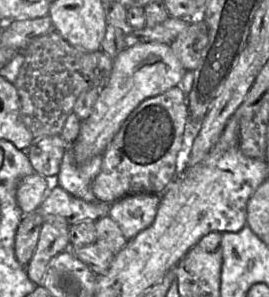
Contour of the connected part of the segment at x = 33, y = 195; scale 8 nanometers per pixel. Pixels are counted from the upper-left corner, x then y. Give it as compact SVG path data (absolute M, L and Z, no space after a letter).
M37 173L25 176L18 184L16 199L24 214L35 212L50 193L51 187L57 184L56 179L47 179Z

